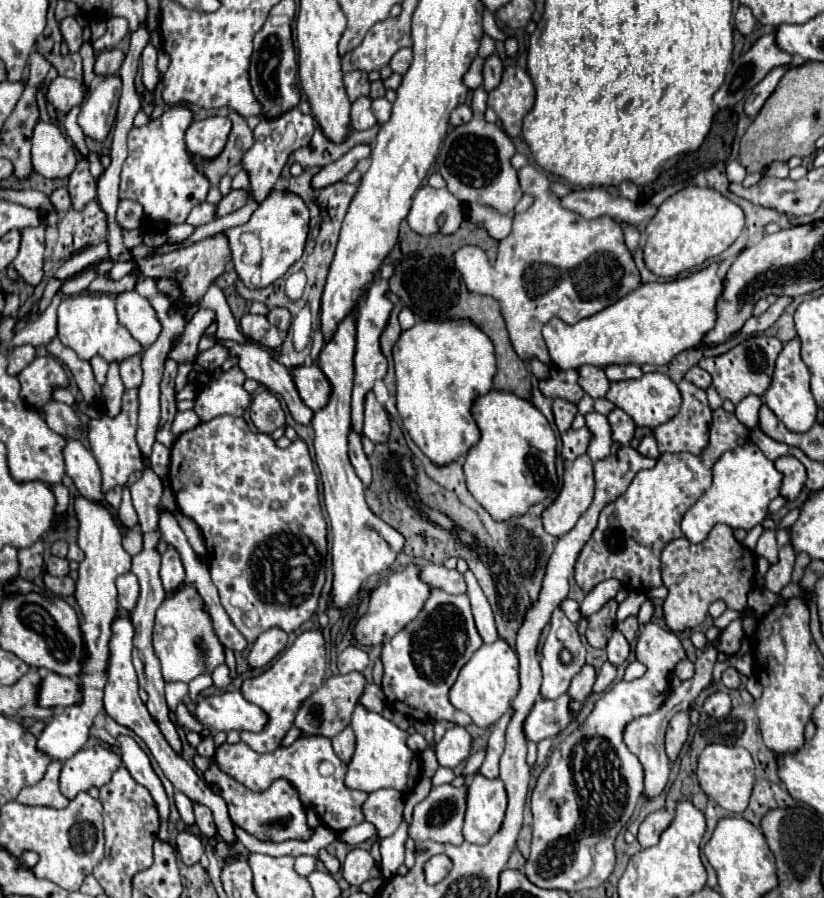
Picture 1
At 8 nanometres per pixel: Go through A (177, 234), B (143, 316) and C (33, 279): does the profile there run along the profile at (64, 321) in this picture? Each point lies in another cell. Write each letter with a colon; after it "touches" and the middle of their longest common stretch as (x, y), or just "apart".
A: apart
B: touches (125, 326)
C: apart

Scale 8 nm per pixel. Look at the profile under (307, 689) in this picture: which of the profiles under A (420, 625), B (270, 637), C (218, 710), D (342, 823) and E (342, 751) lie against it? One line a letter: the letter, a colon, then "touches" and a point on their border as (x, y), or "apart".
A: apart
B: touches (276, 656)
C: touches (260, 709)
D: touches (256, 750)
E: apart

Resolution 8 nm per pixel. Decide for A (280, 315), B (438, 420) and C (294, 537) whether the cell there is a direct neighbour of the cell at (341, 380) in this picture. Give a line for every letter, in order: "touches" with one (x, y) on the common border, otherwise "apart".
A: apart
B: apart
C: touches (322, 506)

